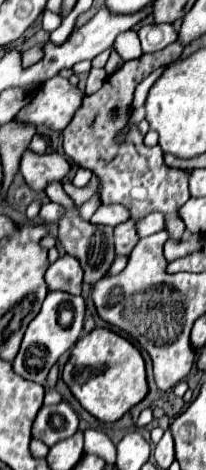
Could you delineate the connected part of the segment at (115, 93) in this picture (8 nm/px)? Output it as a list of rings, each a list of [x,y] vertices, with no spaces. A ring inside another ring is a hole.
[[[171,43],[159,53],[143,53],[139,59],[125,61],[119,71],[115,71],[113,75],[109,75],[109,79],[105,79],[103,87],[97,93],[83,99],[71,123],[63,129],[65,155],[73,163],[91,169],[99,177],[101,203],[121,203],[125,209],[131,211],[129,219],[123,223],[123,229],[115,229],[115,253],[119,257],[129,255],[129,251],[137,245],[139,241],[137,223],[153,211],[159,211],[165,215],[165,231],[169,233],[169,239],[181,241],[185,233],[185,225],[179,217],[179,209],[187,201],[187,173],[165,165],[163,151],[147,147],[137,127],[131,127],[123,143],[117,141],[117,133],[129,121],[131,99],[133,99],[135,87],[151,71],[175,61],[181,55],[181,51],[183,47],[179,43]],[[109,135],[113,135],[113,143],[107,141]]]

